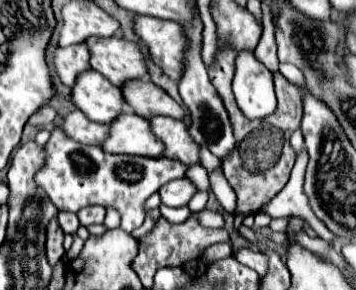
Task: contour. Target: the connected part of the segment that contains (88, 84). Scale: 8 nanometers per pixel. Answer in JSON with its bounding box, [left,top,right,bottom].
[69,69,123,123]

